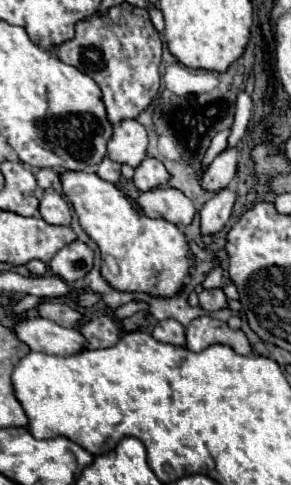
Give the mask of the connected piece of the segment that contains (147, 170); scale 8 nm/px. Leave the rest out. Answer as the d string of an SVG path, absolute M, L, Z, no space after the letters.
M146 158L138 168L136 168L136 174L134 174L134 184L138 190L142 192L148 192L148 190L154 190L162 184L166 184L170 180L170 174L168 170L164 168L164 164L156 158Z

